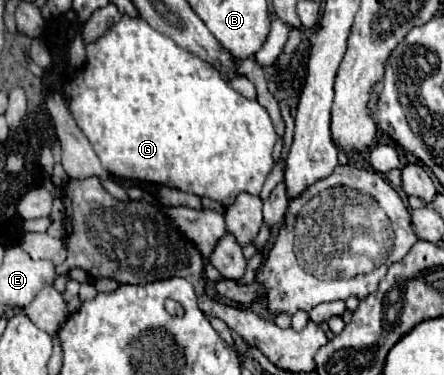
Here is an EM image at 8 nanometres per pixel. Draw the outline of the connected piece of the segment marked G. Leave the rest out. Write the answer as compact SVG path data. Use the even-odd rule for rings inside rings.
M122 16L122 20L116 22L102 38L98 38L92 44L88 44L86 46L86 56L88 56L86 66L66 80L66 84L64 84L64 98L68 102L68 108L70 108L76 124L78 124L78 128L84 132L84 136L94 146L98 158L102 160L102 166L106 170L110 170L116 178L164 184L164 186L170 186L170 188L176 188L176 190L182 190L182 192L190 192L190 194L196 194L196 196L212 198L212 200L220 202L226 208L236 200L236 194L240 194L240 192L260 194L262 184L264 184L268 172L274 166L272 150L274 150L274 144L276 144L276 138L278 138L276 130L274 130L274 124L272 124L272 120L270 120L270 116L268 116L264 106L260 106L256 100L248 100L248 98L240 96L222 78L222 74L214 66L206 64L202 58L194 56L192 52L186 52L184 48L176 46L174 40L170 40L168 36L162 36L146 20L142 20L142 18L128 18L128 16Z

